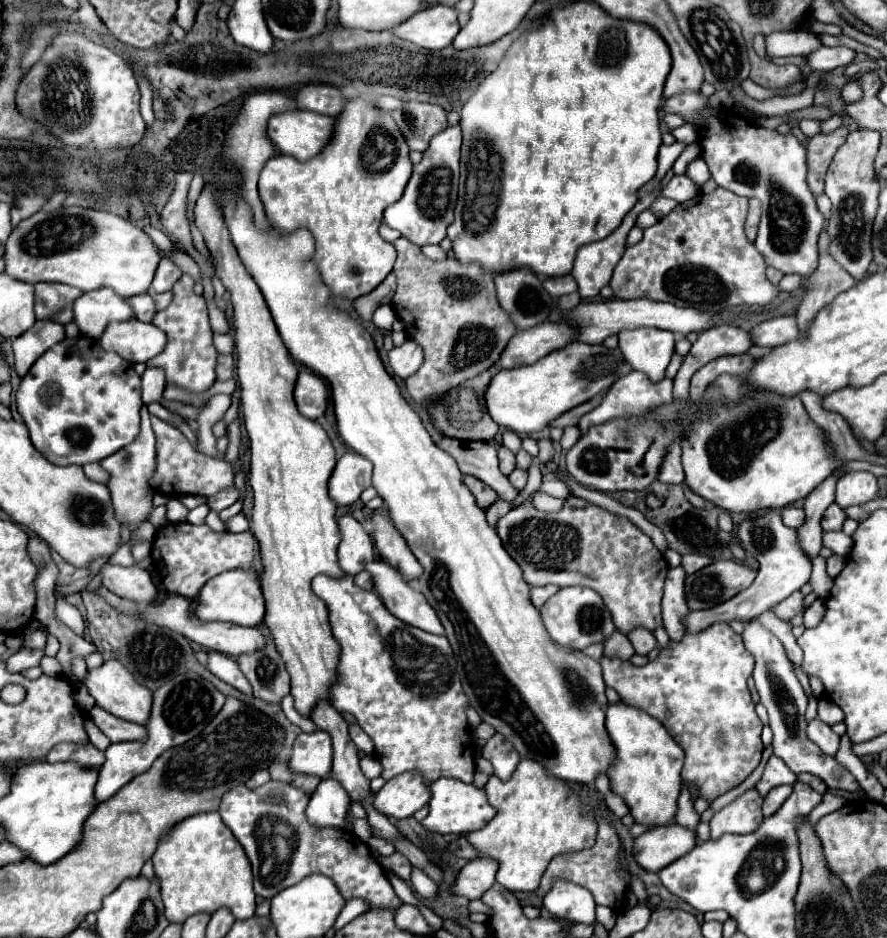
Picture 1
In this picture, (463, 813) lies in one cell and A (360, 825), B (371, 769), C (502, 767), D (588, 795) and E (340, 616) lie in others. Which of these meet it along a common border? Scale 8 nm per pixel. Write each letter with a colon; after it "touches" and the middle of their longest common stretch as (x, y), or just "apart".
A: apart
B: apart
C: apart
D: touches (491, 818)
E: touches (452, 778)

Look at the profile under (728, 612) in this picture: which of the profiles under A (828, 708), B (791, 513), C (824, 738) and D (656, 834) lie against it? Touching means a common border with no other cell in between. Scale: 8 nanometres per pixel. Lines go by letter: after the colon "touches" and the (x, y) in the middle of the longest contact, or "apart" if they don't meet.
A: apart
B: touches (784, 522)
C: apart
D: apart

